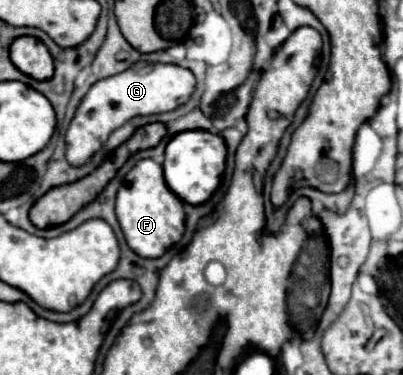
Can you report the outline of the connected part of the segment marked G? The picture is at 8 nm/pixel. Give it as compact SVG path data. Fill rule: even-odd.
M138 61L124 73L116 73L106 77L104 81L96 81L90 91L82 97L74 119L66 131L66 161L74 167L84 165L108 139L108 135L122 127L136 115L152 115L172 111L184 105L192 91L196 79L192 71L180 65L166 65L166 63L144 63Z

